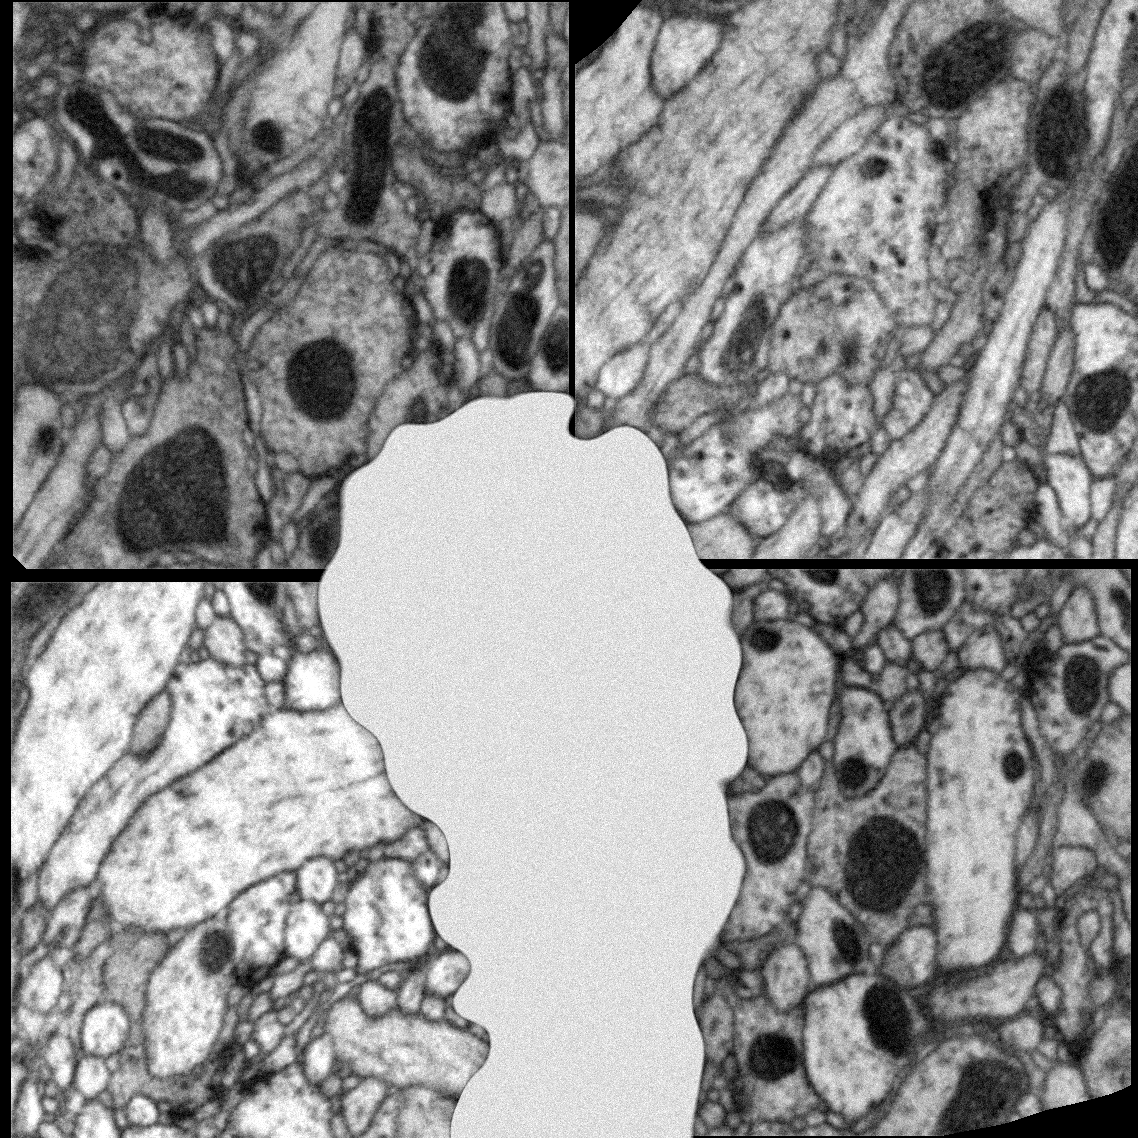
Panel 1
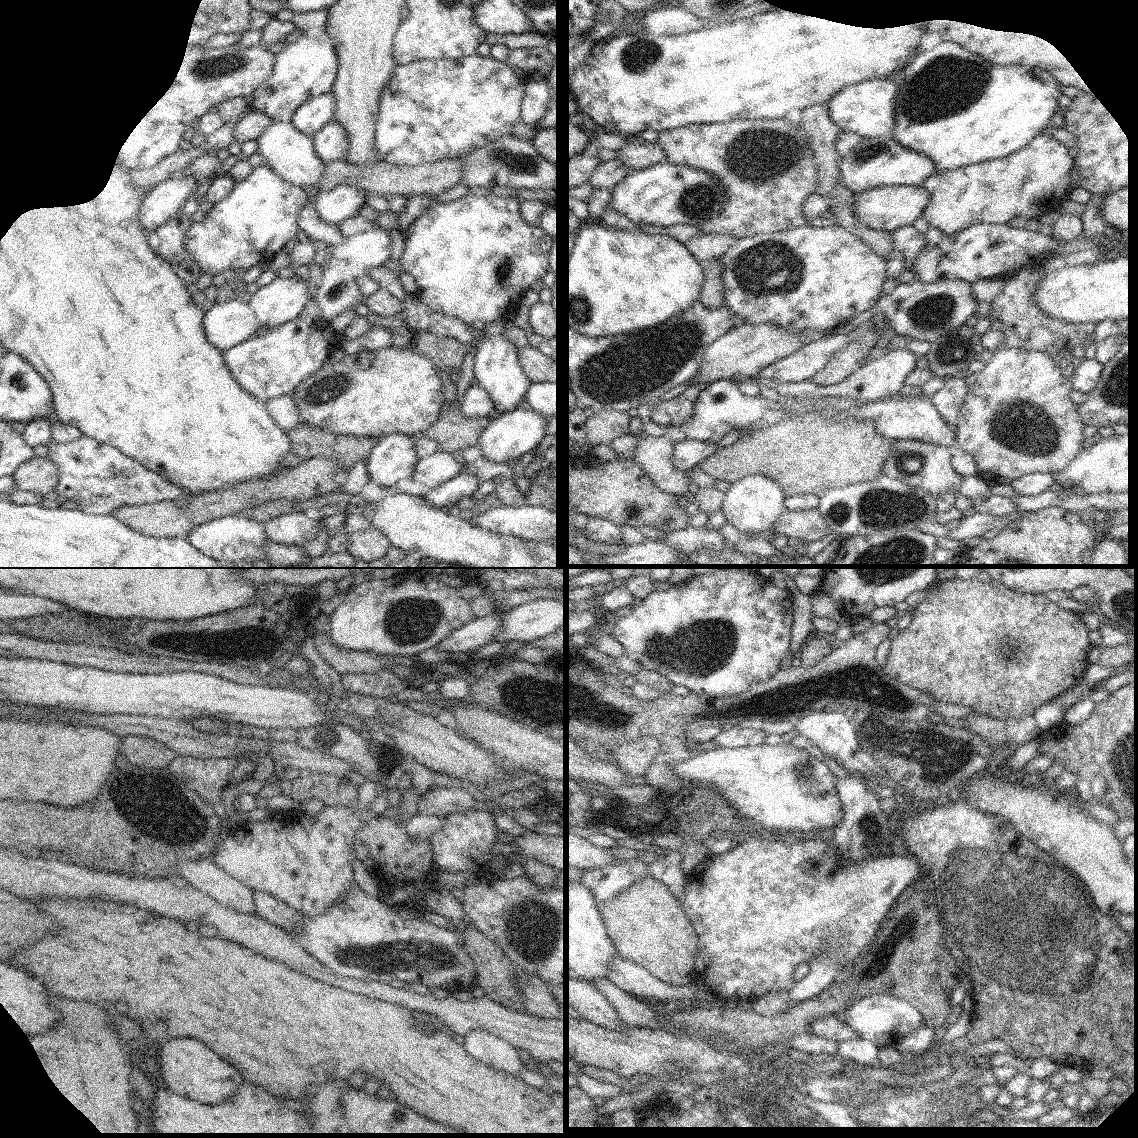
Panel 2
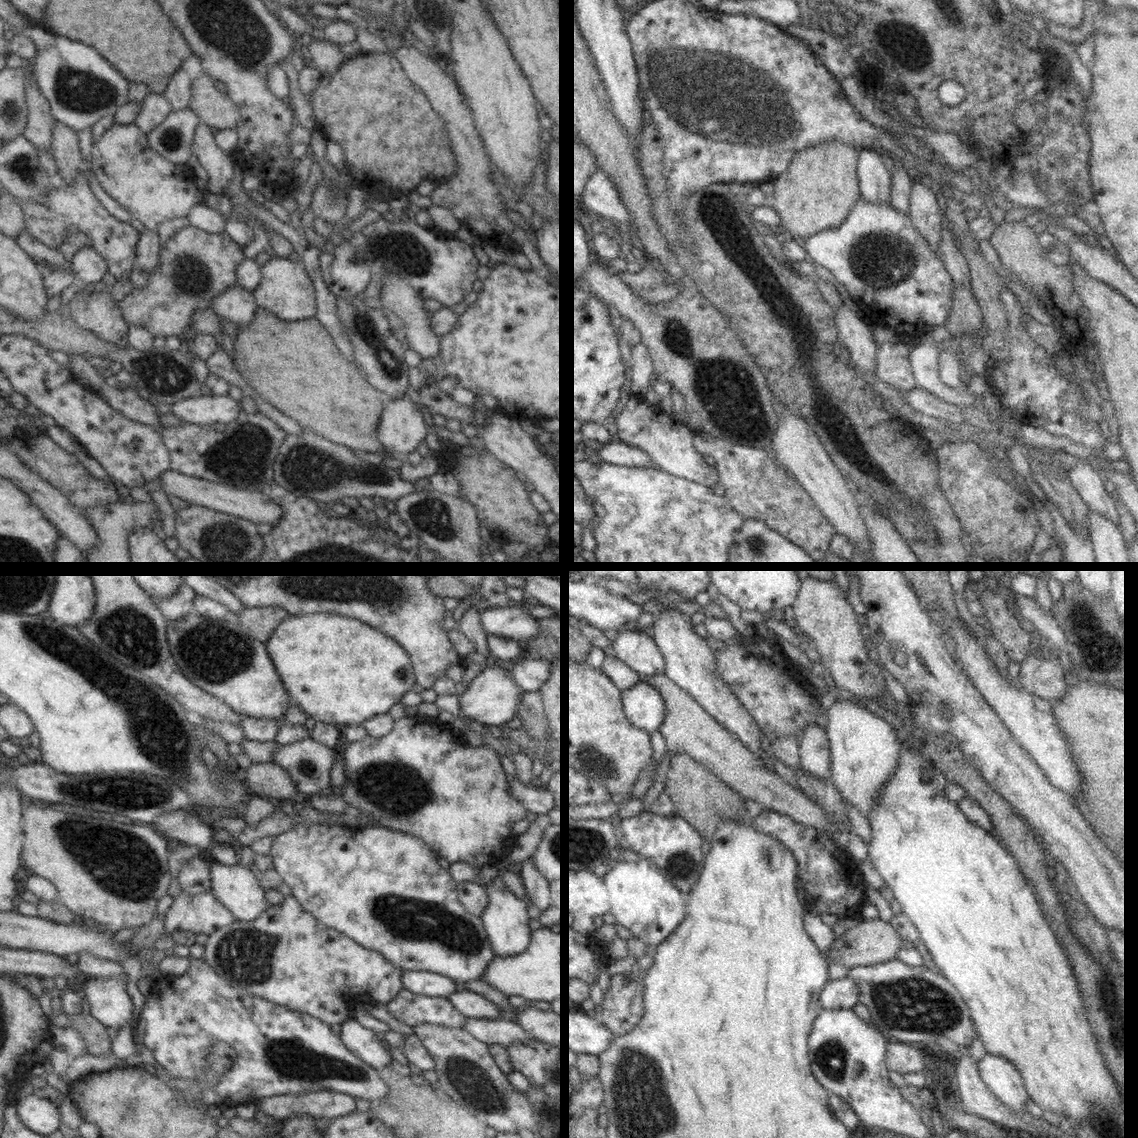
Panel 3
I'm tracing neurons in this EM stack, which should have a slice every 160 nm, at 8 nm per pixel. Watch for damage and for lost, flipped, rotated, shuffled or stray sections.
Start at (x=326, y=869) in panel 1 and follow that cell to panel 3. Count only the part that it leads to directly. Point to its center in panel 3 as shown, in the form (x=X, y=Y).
(x=642, y=899)

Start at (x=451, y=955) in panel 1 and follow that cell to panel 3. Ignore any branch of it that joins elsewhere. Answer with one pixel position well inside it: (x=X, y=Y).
(x=506, y=920)

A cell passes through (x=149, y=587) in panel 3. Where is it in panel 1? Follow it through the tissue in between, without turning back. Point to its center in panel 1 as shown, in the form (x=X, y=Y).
(x=786, y=979)

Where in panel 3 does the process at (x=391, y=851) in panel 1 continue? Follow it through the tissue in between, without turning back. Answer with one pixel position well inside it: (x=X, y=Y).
(x=621, y=1006)

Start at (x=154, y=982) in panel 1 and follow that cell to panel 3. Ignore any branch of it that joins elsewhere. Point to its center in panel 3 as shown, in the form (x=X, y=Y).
(x=583, y=714)

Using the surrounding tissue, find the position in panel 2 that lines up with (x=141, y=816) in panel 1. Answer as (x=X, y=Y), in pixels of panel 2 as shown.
(x=205, y=504)

